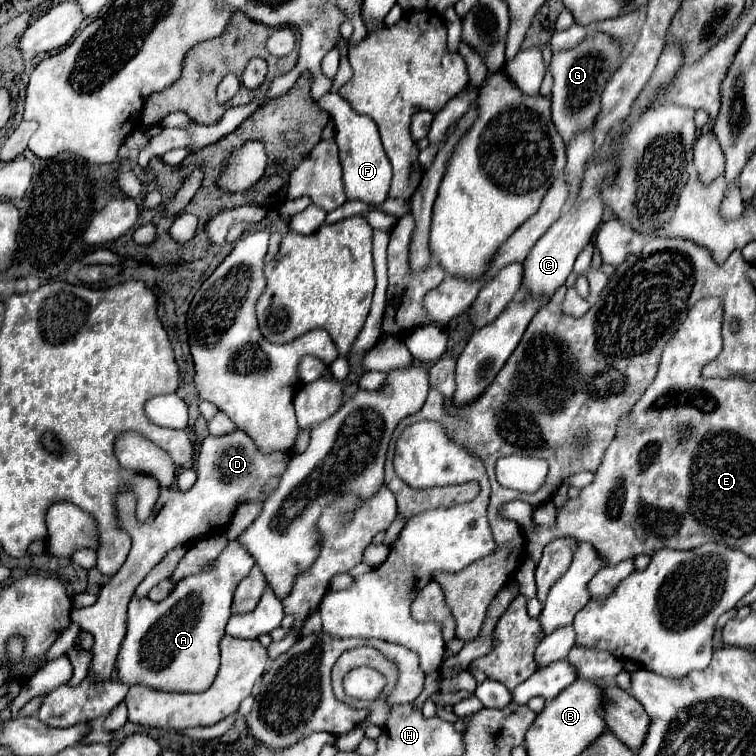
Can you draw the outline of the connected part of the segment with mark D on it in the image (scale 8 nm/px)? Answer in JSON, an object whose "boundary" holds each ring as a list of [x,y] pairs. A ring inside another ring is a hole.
{"boundary":[[[234,430],[224,436],[206,436],[198,458],[196,458],[196,474],[198,480],[188,492],[170,490],[160,486],[158,502],[154,504],[152,514],[144,524],[138,524],[132,536],[132,548],[124,566],[110,578],[110,582],[100,590],[98,600],[94,606],[88,608],[74,608],[72,622],[76,622],[82,630],[94,636],[92,644],[92,662],[88,674],[94,676],[94,682],[106,682],[112,678],[116,656],[120,644],[126,636],[126,608],[136,590],[136,586],[148,576],[148,572],[158,566],[164,556],[176,548],[186,546],[194,540],[212,536],[212,530],[226,530],[232,522],[234,510],[240,504],[260,502],[264,494],[264,486],[270,478],[282,476],[286,464],[292,460],[292,452],[270,452],[264,454],[250,436],[242,430]]]}

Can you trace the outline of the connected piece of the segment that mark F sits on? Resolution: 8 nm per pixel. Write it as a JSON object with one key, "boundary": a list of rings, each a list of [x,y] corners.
{"boundary":[[[330,92],[318,100],[318,104],[332,116],[336,128],[336,144],[340,148],[340,164],[344,172],[344,188],[348,200],[360,200],[370,206],[380,206],[388,198],[390,180],[392,180],[392,166],[390,160],[380,148],[378,126],[372,118],[366,118],[350,108],[350,104],[336,92]]]}

